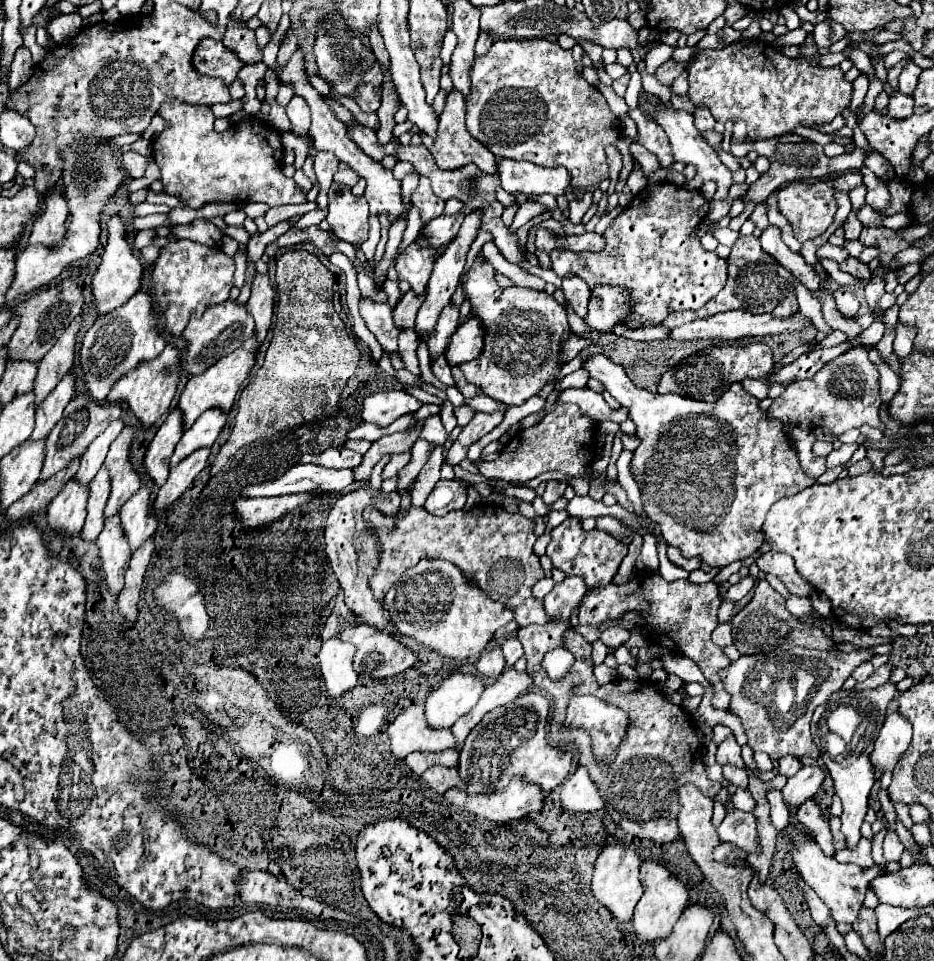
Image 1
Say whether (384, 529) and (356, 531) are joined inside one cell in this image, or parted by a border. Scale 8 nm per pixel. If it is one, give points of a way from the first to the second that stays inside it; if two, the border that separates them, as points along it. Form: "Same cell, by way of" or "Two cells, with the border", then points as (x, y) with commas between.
Two cells, with the border (380, 557), (375, 534), (367, 527), (367, 522), (363, 519), (363, 511), (368, 506), (373, 506), (384, 514), (394, 515), (400, 509)

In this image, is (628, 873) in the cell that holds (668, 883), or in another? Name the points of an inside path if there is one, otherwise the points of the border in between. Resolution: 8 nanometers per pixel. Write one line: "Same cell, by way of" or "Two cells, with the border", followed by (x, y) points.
Two cells, with the border (631, 921), (635, 907), (638, 905), (639, 899), (643, 894), (643, 886), (639, 879), (639, 867), (643, 857)

